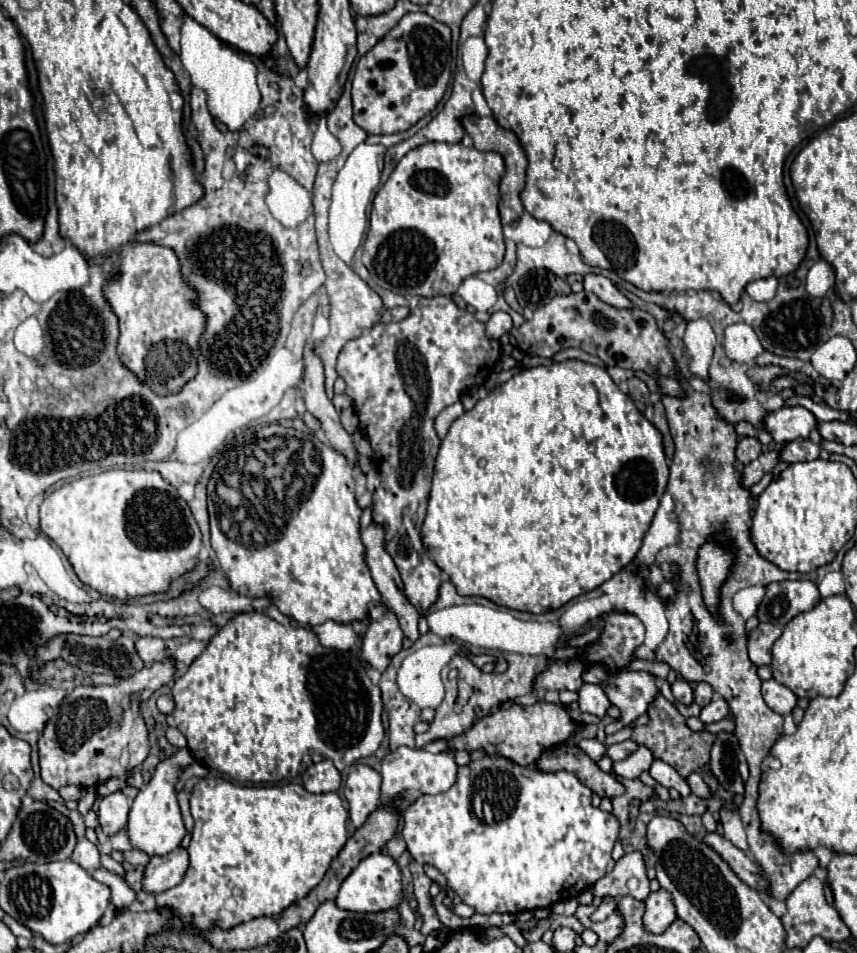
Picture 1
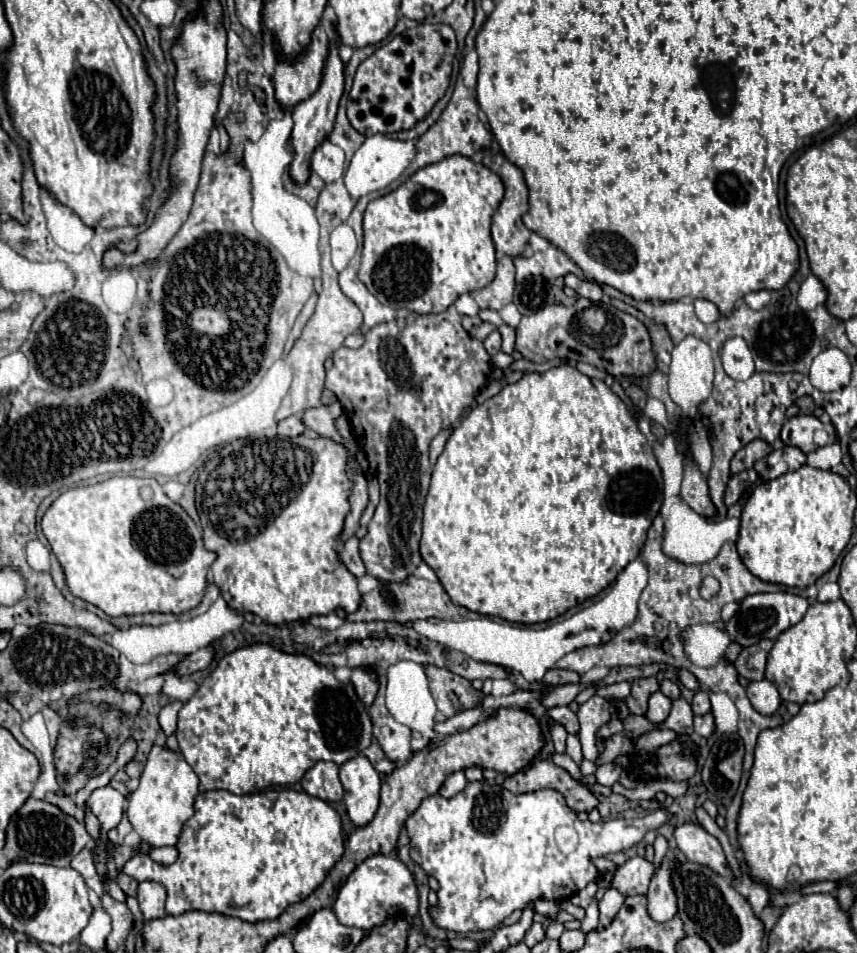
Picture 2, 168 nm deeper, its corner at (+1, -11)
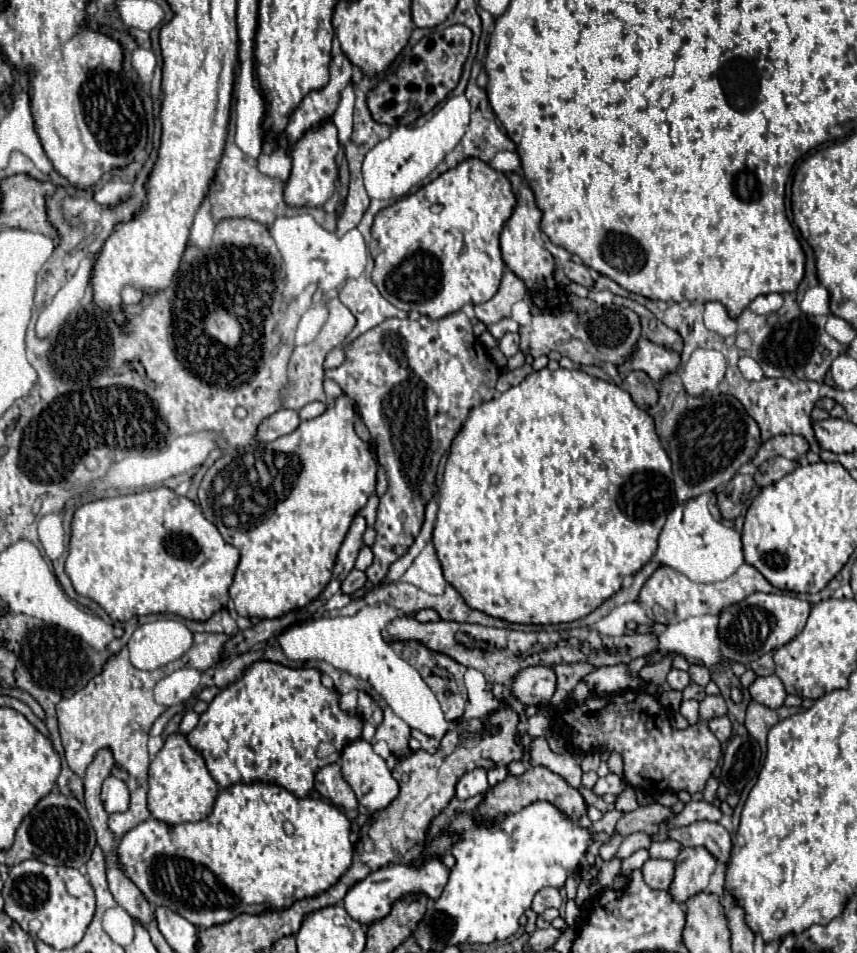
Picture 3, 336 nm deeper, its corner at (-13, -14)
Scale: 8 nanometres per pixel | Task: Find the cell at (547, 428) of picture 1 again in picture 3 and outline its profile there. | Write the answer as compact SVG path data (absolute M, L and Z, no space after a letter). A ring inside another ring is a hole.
M544 368L540 372L532 372L524 378L522 384L510 388L508 392L470 410L468 420L464 422L460 434L454 438L450 448L444 482L438 494L438 518L432 540L444 570L444 578L460 592L470 608L506 622L546 626L584 618L592 610L596 610L606 598L616 594L622 586L620 578L636 574L654 556L658 546L658 532L662 530L662 524L666 522L666 516L672 512L674 506L676 500L672 466L654 432L652 416L640 410L630 394L614 382L594 378L582 370Z

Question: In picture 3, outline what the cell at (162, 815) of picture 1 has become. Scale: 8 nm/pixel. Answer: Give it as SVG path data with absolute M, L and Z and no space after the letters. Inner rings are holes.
M172 734L166 738L162 750L150 764L148 788L148 810L152 818L164 822L166 826L204 820L212 812L218 796L218 784L206 770L202 756L188 746L184 734Z

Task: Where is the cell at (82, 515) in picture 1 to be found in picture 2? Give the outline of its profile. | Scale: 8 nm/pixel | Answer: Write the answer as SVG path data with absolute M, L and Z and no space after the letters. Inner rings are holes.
M112 477L96 485L68 489L44 513L42 531L64 569L70 593L96 605L110 617L148 611L180 615L194 609L204 597L206 575L216 561L216 553L206 551L202 543L200 527L178 503L168 499L152 477Z

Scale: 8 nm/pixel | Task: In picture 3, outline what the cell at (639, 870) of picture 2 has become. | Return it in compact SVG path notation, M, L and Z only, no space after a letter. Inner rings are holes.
M650 858L642 866L642 874L644 874L644 882L650 888L668 890L670 882L672 882L672 876L674 876L674 862L672 860L654 860L654 858Z

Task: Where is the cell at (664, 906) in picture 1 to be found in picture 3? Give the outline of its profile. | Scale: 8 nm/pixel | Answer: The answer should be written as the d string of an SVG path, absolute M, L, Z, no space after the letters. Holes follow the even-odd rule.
M682 848L674 862L676 872L668 892L676 904L684 904L690 896L706 890L716 862L706 848Z

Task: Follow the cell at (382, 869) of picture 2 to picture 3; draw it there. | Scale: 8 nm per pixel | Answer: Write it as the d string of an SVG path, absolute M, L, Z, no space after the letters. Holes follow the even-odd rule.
M438 858L424 860L420 866L388 864L372 872L368 878L360 880L356 886L352 886L344 898L344 908L356 922L360 922L362 926L370 926L374 924L374 920L382 920L382 916L388 916L390 904L394 904L394 900L402 900L402 896L412 896L414 892L422 892L422 896L430 900L438 900L438 896L442 894L448 882L448 874L450 874L448 868Z

